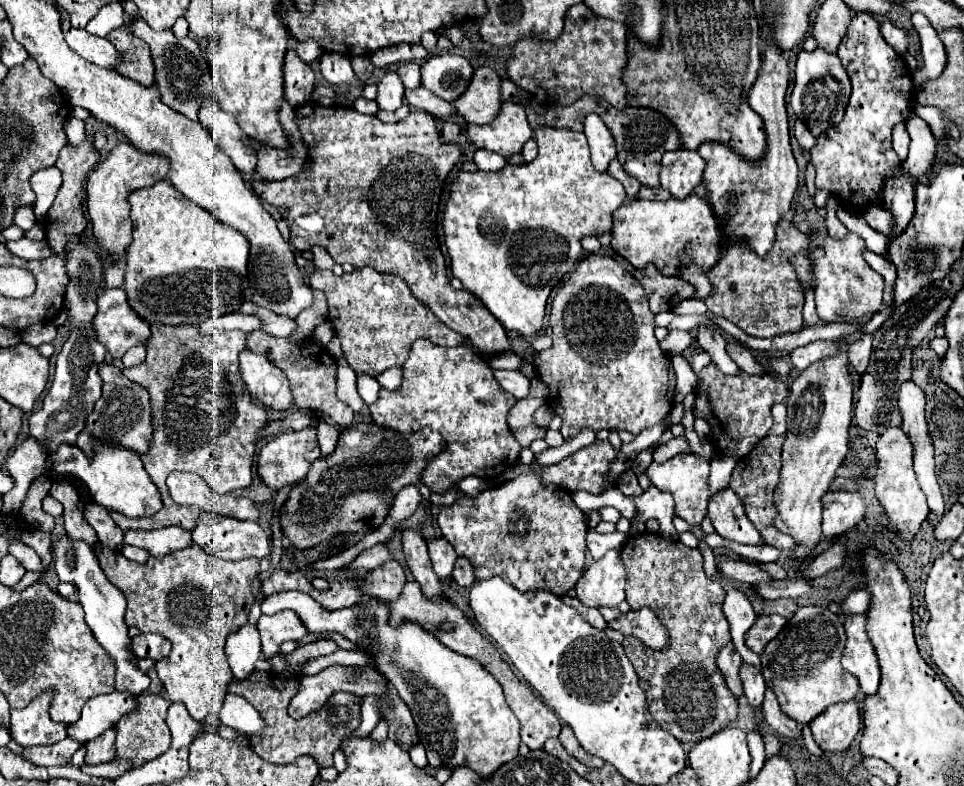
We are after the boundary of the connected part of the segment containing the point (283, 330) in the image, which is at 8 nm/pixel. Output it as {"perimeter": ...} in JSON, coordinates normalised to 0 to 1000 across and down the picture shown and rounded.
{"perimeter":[[[254,382],[250,387],[250,397],[252,399],[265,399],[267,405],[273,407],[273,420],[283,425],[283,427],[302,427],[306,420],[308,420],[308,410],[302,407],[302,405],[296,405],[296,402],[289,402],[281,394],[275,394],[275,392],[269,392],[265,387],[260,387],[260,382]]]}

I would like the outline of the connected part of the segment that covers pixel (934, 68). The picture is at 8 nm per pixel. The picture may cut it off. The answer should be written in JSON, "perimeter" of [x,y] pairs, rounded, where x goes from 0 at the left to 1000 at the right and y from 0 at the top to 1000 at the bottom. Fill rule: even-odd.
{"perimeter":[[[949,15],[945,20],[945,28],[955,46],[955,71],[957,71],[957,84],[949,89],[947,99],[951,107],[957,107],[962,102],[970,102],[978,92],[982,81],[982,66],[978,61],[978,53],[972,46],[972,38],[966,33],[962,20],[957,20],[955,15]]]}

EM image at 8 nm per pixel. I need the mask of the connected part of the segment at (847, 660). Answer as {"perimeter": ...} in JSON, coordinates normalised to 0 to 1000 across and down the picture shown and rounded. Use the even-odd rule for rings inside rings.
{"perimeter":[[[895,781],[879,784],[877,807],[879,807],[879,819],[872,835],[872,845],[881,858],[885,858],[891,865],[895,883],[908,883],[912,875],[914,855],[908,827],[901,819],[904,814],[899,812],[897,804],[897,784]]]}

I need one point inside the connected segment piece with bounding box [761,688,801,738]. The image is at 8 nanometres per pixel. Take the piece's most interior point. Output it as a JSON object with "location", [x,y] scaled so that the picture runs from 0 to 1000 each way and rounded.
{"location":[801,907]}

